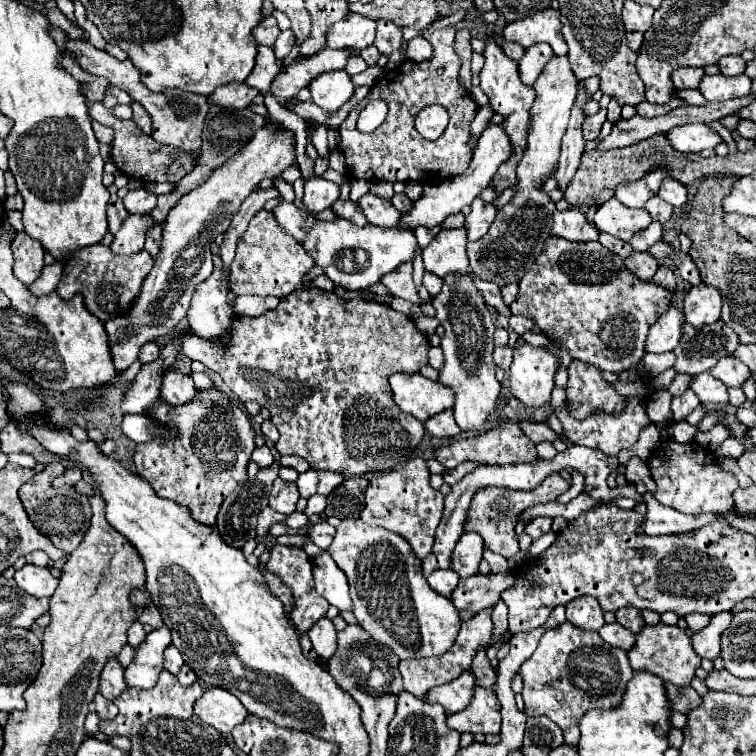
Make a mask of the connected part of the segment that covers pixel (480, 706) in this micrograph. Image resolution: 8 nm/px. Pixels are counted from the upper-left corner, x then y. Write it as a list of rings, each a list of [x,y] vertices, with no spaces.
[[[476,687],[472,703],[446,719],[448,727],[454,731],[470,731],[470,733],[484,733],[484,735],[500,735],[500,707],[498,699],[490,689]]]

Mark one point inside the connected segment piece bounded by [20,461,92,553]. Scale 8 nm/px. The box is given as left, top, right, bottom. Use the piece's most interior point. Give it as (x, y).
(62, 515)

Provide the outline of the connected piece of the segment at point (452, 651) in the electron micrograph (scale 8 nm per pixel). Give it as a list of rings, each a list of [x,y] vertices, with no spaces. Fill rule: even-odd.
[[[484,609],[484,611],[478,611],[472,619],[468,621],[462,621],[462,627],[460,627],[460,633],[454,641],[454,645],[448,649],[448,655],[440,655],[440,657],[422,657],[422,659],[402,659],[400,661],[400,675],[402,675],[402,681],[404,681],[404,689],[408,689],[412,695],[416,695],[418,699],[424,699],[428,695],[428,691],[436,685],[442,685],[442,683],[450,683],[454,681],[462,671],[470,669],[472,665],[472,659],[474,655],[480,651],[480,649],[488,649],[488,647],[494,647],[502,641],[508,641],[512,637],[510,631],[504,631],[502,637],[494,635],[494,625],[492,625],[492,609]]]

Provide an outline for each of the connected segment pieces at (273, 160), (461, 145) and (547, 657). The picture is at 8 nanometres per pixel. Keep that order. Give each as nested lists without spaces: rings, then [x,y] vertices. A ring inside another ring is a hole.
[[[266,123],[260,131],[256,131],[252,141],[246,147],[242,147],[242,151],[238,151],[238,155],[228,159],[222,167],[218,167],[218,171],[214,171],[214,175],[210,175],[210,179],[204,185],[186,193],[170,209],[162,225],[162,247],[158,259],[154,261],[154,269],[144,281],[142,295],[134,301],[130,315],[112,319],[104,325],[110,339],[112,361],[116,365],[116,375],[112,383],[118,383],[120,373],[138,359],[138,351],[144,343],[174,333],[174,329],[186,317],[194,287],[206,281],[214,271],[210,253],[212,239],[220,233],[226,233],[242,201],[258,187],[262,179],[274,179],[284,169],[296,163],[294,145],[294,131],[280,129],[276,123]]]
[[[452,25],[444,29],[426,29],[422,35],[432,41],[434,57],[424,63],[404,61],[396,69],[384,71],[378,83],[370,89],[368,97],[362,103],[358,103],[350,111],[346,121],[340,125],[338,149],[342,149],[346,157],[346,171],[352,179],[390,181],[390,183],[396,181],[438,183],[438,181],[448,181],[466,171],[470,155],[474,153],[474,149],[468,145],[468,139],[470,139],[470,123],[478,113],[478,105],[456,79],[460,71],[460,57],[456,55],[452,45],[454,33],[456,29]],[[374,99],[382,99],[388,103],[386,121],[374,133],[360,133],[356,129],[356,119],[360,111],[366,107],[366,103]],[[432,103],[438,103],[448,111],[450,123],[436,141],[426,141],[414,129],[414,119],[424,107]]]
[[[564,621],[556,629],[544,631],[538,649],[522,663],[518,673],[524,679],[522,699],[526,703],[526,715],[546,715],[562,729],[564,743],[576,745],[582,715],[596,707],[618,707],[634,669],[630,667],[626,651],[604,643],[598,631],[584,631]]]

